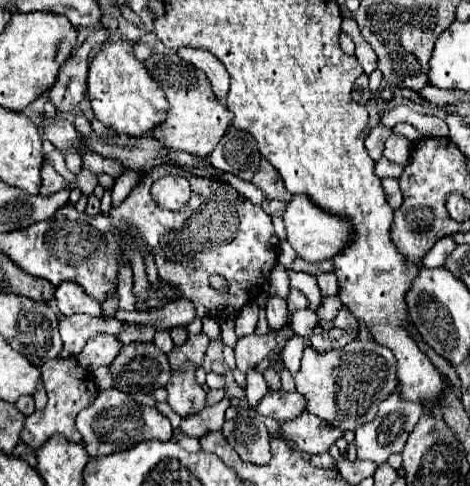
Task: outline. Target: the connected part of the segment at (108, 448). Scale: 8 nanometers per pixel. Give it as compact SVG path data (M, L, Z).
M114 388L100 390L96 402L92 406L88 406L88 410L78 414L76 426L84 438L82 444L92 458L108 456L108 454L120 452L120 450L130 450L138 442L152 440L152 438L162 440L162 442L172 440L172 426L164 414L160 414L154 408L138 404L134 398L130 398L128 394L120 394Z

